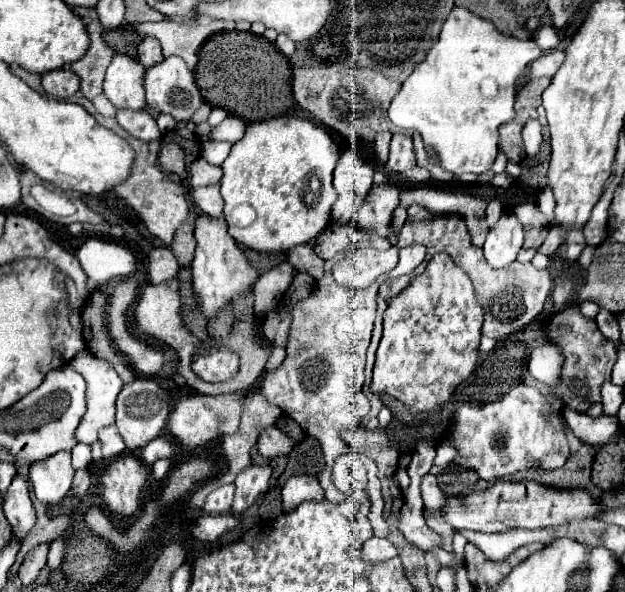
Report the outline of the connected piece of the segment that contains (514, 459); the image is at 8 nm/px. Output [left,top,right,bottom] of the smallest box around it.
[452,384,570,480]

